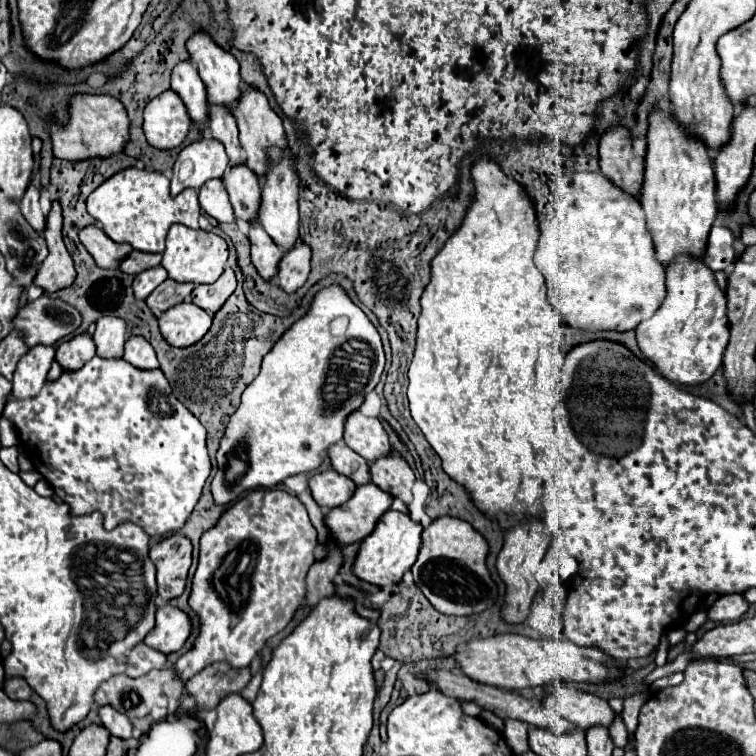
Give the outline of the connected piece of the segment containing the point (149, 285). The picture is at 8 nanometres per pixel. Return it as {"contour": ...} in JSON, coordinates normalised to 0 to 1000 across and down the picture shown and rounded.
{"contour":[[[214,352],[196,354],[196,357],[185,360],[185,362],[180,362],[180,368],[177,368],[177,373],[175,373],[177,392],[180,392],[183,397],[193,397],[193,394],[198,392],[198,386],[201,386],[209,376],[214,376],[220,368],[222,368],[222,362],[217,360]]]}

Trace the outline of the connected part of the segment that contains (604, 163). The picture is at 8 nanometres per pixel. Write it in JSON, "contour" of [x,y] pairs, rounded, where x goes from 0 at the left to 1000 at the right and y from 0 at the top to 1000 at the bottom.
{"contour":[[[812,164],[794,183],[794,225],[820,249],[844,259],[852,235],[852,214],[836,204],[836,177]]]}

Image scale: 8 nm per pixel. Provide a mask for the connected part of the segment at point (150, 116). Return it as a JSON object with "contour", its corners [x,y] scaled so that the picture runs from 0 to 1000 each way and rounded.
{"contour":[[[220,119],[190,143],[190,177],[204,196],[233,196],[249,177],[254,159],[238,127]]]}

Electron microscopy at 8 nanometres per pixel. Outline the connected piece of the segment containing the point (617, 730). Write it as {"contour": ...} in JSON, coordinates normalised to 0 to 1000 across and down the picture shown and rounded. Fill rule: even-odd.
{"contour":[[[815,947],[812,955],[807,958],[807,974],[810,974],[810,979],[812,979],[812,987],[825,989],[828,979],[831,979],[831,966],[828,966],[828,960],[825,960],[825,955],[823,955],[823,947]]]}

